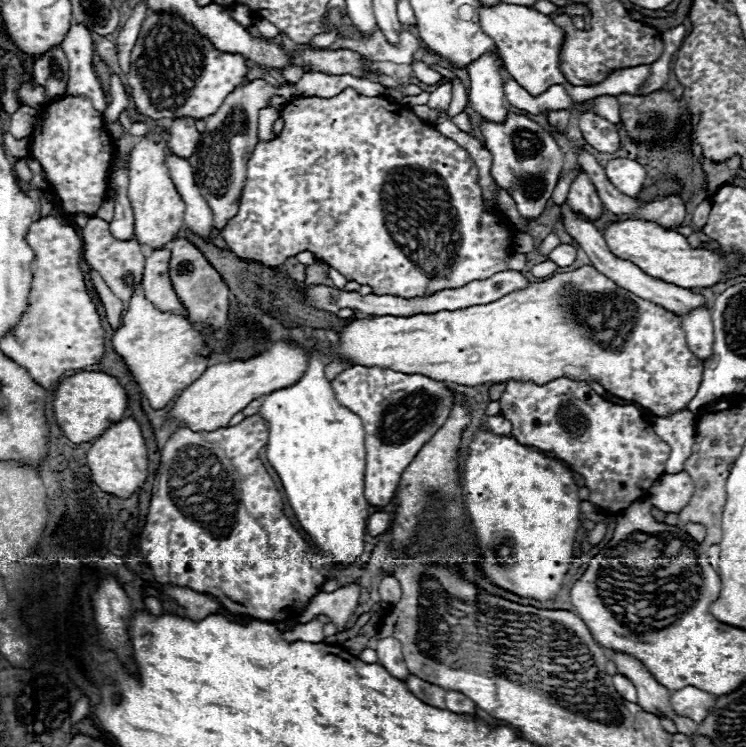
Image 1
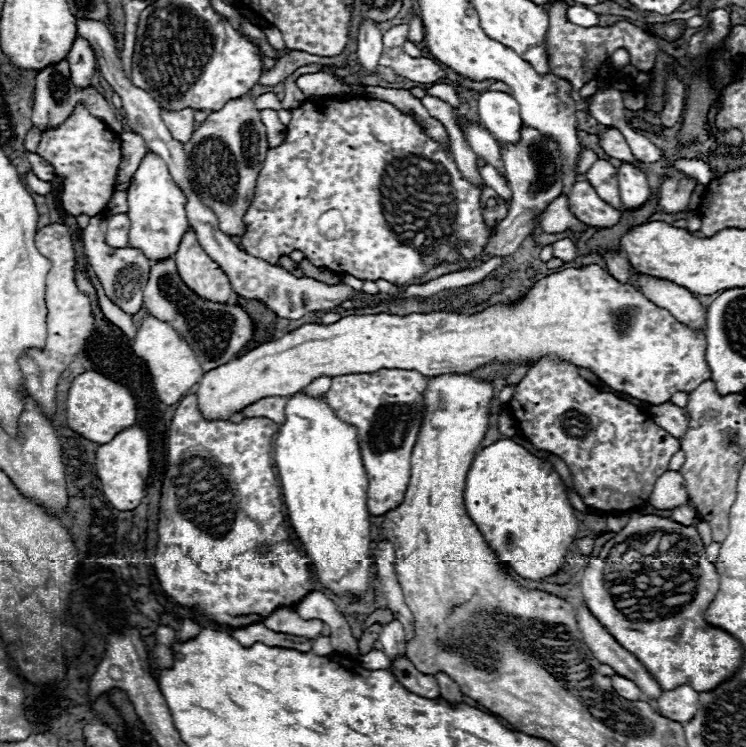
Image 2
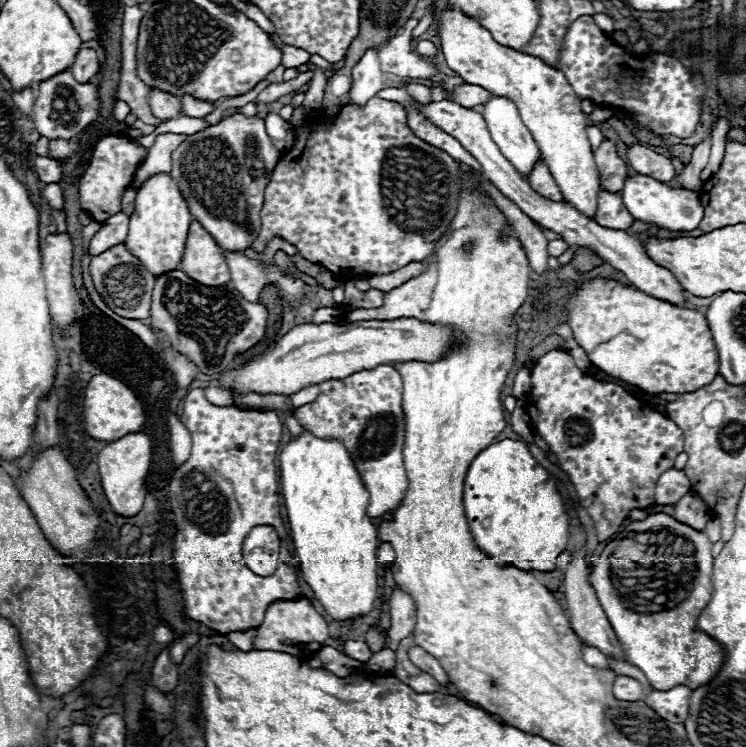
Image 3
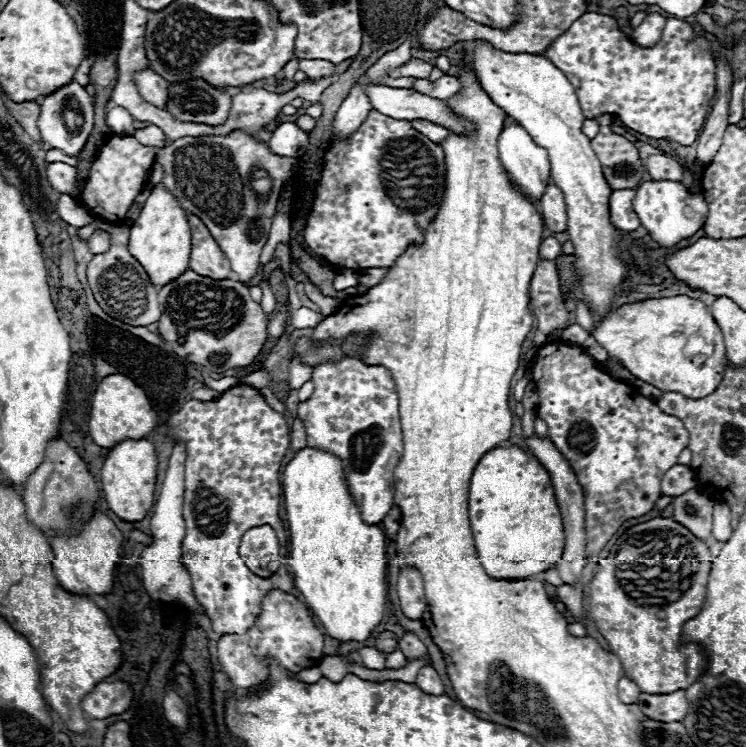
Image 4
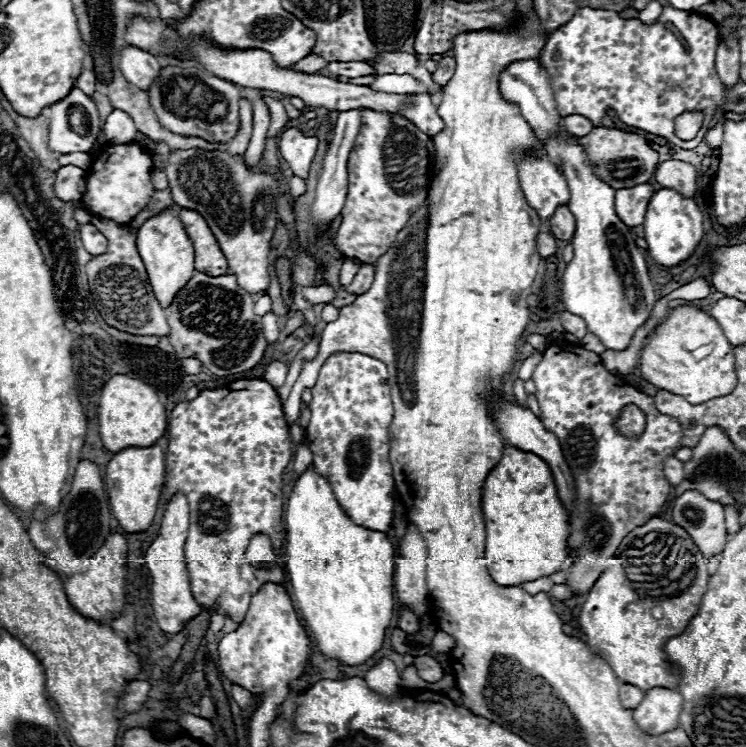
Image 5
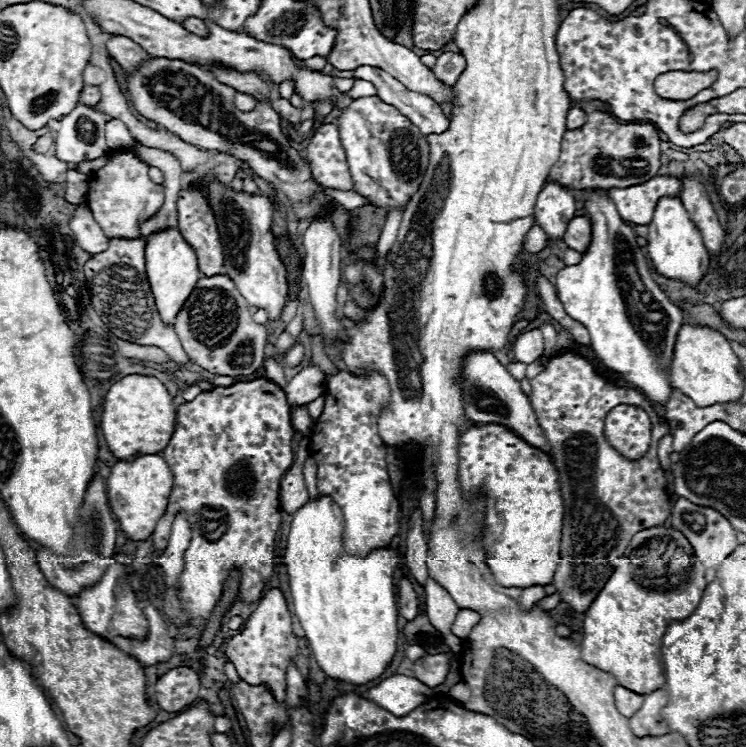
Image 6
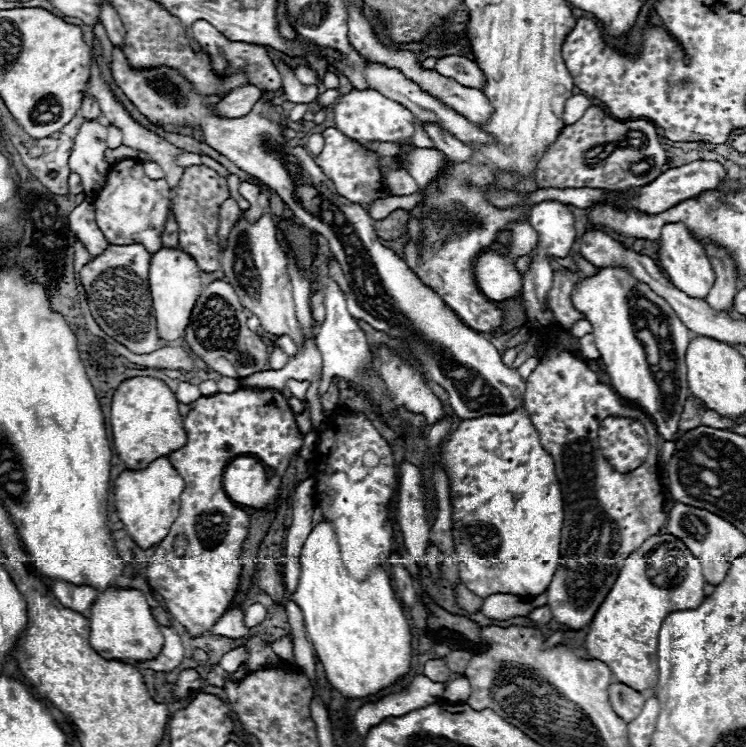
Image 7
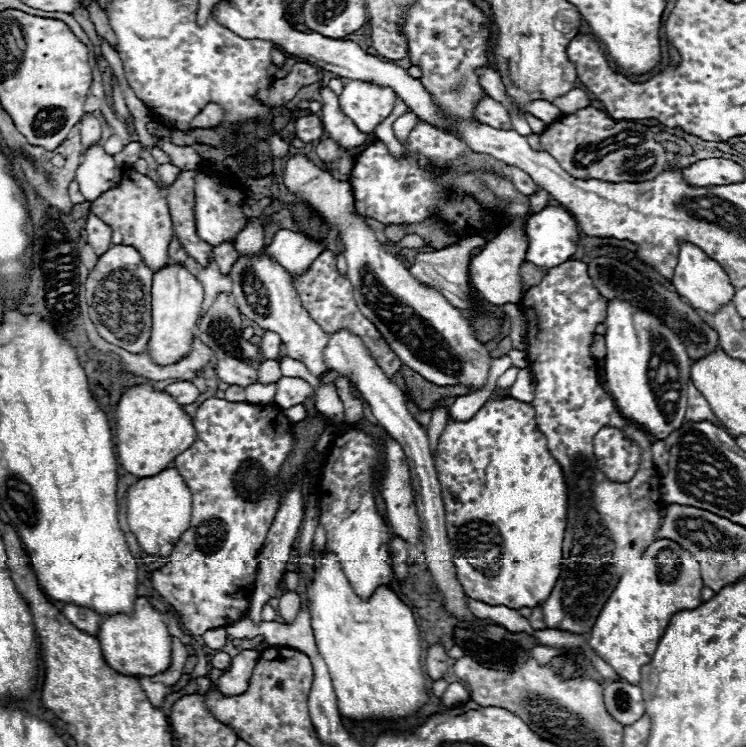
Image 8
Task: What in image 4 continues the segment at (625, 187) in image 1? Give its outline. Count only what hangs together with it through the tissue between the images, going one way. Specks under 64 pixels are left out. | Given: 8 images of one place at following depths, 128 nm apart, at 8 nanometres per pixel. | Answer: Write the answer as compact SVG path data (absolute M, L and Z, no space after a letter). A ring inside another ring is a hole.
M646 180L636 188L636 196L632 200L632 208L640 218L640 224L648 230L648 234L664 248L676 246L682 238L696 234L708 214L708 204L702 194L690 194L686 186L672 180Z

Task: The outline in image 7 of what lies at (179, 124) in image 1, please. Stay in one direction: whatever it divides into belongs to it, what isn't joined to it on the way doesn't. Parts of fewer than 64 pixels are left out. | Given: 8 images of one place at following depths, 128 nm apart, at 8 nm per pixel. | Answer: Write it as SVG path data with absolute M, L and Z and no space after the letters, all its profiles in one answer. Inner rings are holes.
M106 6L106 8L102 10L102 24L104 24L104 30L106 30L106 34L108 34L108 40L110 40L114 46L122 48L122 46L124 46L124 36L126 36L126 32L124 32L124 26L122 26L122 22L120 22L120 18L118 18L114 6Z

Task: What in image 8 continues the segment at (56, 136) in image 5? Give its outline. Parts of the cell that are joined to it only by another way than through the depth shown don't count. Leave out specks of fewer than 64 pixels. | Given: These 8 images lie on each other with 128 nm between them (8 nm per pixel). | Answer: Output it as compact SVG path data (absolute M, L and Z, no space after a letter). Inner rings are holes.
M92 144L82 152L82 162L76 168L76 182L88 202L96 200L106 190L114 188L120 180L122 170L116 160L104 152L102 144Z

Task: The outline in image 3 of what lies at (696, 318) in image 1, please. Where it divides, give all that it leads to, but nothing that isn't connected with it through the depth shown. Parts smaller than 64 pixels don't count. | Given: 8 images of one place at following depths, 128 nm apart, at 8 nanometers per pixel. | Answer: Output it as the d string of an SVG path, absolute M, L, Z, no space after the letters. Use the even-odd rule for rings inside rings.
M442 100L442 102L432 102L428 106L420 104L422 112L426 114L428 120L432 120L432 124L436 124L438 128L444 128L444 132L448 132L450 136L456 136L456 140L460 140L460 144L464 144L464 150L470 152L480 166L486 172L486 178L504 194L508 196L526 216L530 216L538 226L552 230L556 234L562 236L564 242L568 242L572 248L574 246L588 246L594 252L598 252L608 264L612 264L616 270L624 272L626 280L636 286L638 290L642 290L644 294L676 304L676 306L688 306L686 298L682 296L684 288L680 286L680 282L674 278L672 272L668 272L666 268L656 266L644 252L642 242L634 236L628 236L624 230L610 230L610 228L602 228L598 226L594 220L588 220L586 216L582 216L580 212L576 212L576 208L572 208L572 204L568 204L566 200L562 202L552 202L552 200L544 200L540 194L536 194L530 184L516 172L516 168L512 168L512 164L502 156L502 152L498 150L498 146L492 142L488 126L482 118L480 112L474 112L472 108L464 108L460 104L454 104L450 100Z

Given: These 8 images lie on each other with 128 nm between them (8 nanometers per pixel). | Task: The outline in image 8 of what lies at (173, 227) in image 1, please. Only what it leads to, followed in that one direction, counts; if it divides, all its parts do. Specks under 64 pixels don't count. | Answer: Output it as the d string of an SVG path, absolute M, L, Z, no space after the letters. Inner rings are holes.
M166 264L152 278L152 334L148 342L148 354L158 364L172 364L190 352L192 328L200 318L204 290L194 274L182 264Z

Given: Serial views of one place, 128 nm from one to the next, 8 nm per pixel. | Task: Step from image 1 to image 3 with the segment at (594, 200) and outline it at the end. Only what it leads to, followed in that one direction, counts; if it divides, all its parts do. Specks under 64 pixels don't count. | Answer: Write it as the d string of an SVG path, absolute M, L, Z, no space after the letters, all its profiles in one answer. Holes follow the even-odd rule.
M610 192L598 194L598 210L594 220L602 228L610 228L610 230L626 230L634 222L634 218L630 216L630 212L622 202L622 196Z

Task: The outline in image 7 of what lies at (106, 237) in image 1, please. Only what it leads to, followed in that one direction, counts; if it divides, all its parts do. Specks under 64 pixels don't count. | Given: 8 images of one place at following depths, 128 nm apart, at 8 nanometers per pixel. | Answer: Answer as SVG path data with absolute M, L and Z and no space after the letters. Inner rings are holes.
M110 244L102 254L98 254L80 270L80 278L94 320L108 336L112 336L116 342L124 344L136 354L146 354L168 346L168 342L162 340L156 330L152 294L148 288L148 266L150 252L142 244Z

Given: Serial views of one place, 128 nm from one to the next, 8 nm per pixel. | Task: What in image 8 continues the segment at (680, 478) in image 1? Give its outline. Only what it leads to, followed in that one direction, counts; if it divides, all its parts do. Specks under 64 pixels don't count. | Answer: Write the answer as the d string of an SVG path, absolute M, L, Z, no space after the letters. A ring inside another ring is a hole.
M612 298L606 304L604 342L604 389L610 392L620 412L640 424L656 440L664 440L672 430L682 426L686 414L686 394L692 360L680 336L668 328L654 312L634 308L628 300ZM658 356L658 360L652 360Z

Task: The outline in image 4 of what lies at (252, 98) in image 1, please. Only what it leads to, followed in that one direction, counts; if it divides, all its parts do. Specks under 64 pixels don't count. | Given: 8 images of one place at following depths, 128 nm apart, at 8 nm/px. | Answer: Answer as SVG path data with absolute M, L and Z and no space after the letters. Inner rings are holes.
M234 130L228 136L184 136L158 150L156 162L166 170L162 184L186 212L206 224L240 282L250 282L260 268L258 258L268 240L282 182L294 174L296 160L272 154L246 130Z

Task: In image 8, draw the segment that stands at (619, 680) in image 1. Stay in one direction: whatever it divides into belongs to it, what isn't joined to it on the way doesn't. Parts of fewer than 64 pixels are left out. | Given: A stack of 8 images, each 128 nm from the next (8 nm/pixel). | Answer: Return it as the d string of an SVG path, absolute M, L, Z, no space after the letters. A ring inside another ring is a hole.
M608 682L604 686L604 704L614 720L628 726L644 714L642 688L628 682Z

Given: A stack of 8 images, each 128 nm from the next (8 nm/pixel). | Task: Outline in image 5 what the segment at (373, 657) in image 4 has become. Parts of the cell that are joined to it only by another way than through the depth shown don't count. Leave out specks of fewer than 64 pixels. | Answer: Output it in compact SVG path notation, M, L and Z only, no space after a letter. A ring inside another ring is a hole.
M382 658L378 660L364 676L366 684L378 692L378 694L386 694L386 696L392 696L392 694L400 694L404 690L402 682L400 682L400 676L398 676L398 670L394 666L394 662L390 658Z

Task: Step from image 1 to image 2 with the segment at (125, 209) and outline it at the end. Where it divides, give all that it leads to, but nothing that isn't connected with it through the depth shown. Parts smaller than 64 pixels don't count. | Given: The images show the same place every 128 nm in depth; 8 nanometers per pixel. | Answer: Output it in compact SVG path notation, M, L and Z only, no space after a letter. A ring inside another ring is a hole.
M134 132L122 134L120 144L122 144L122 160L120 160L120 168L118 168L118 176L116 176L116 190L126 190L134 170L138 168L140 160L148 152L148 148L146 148L144 140ZM116 214L108 218L108 236L106 242L114 248L126 248L128 246L128 232L130 232L130 220L128 214Z

